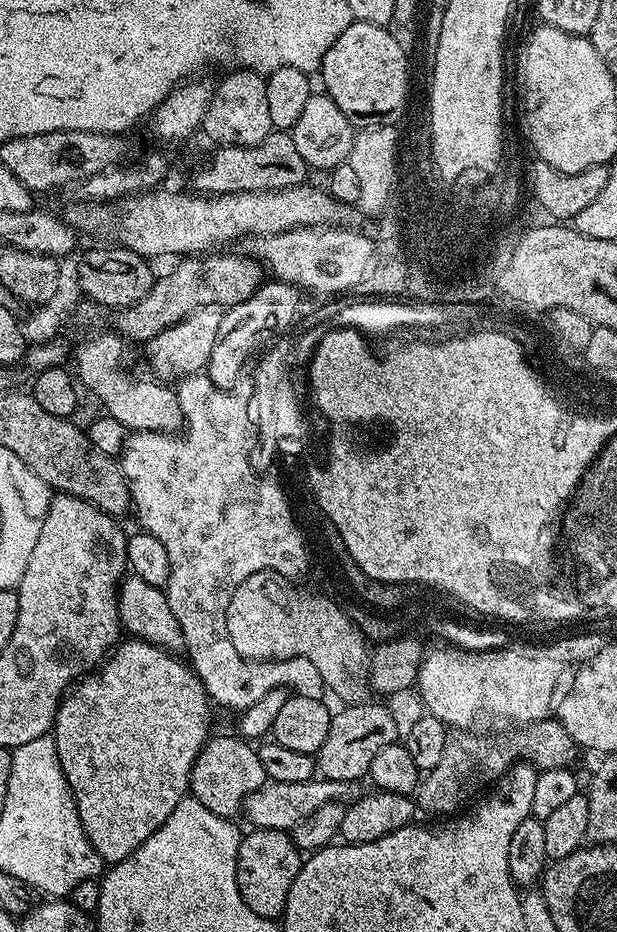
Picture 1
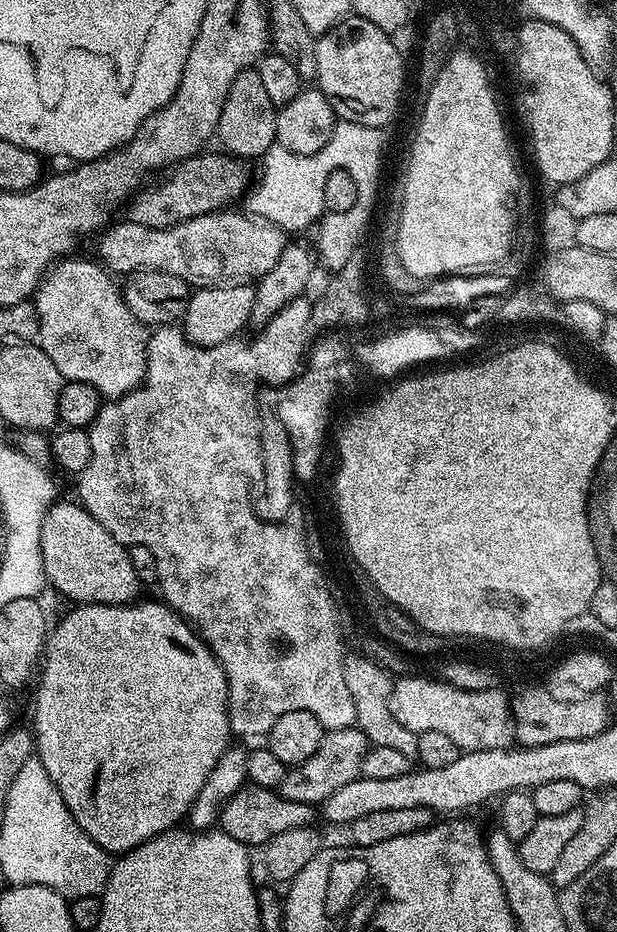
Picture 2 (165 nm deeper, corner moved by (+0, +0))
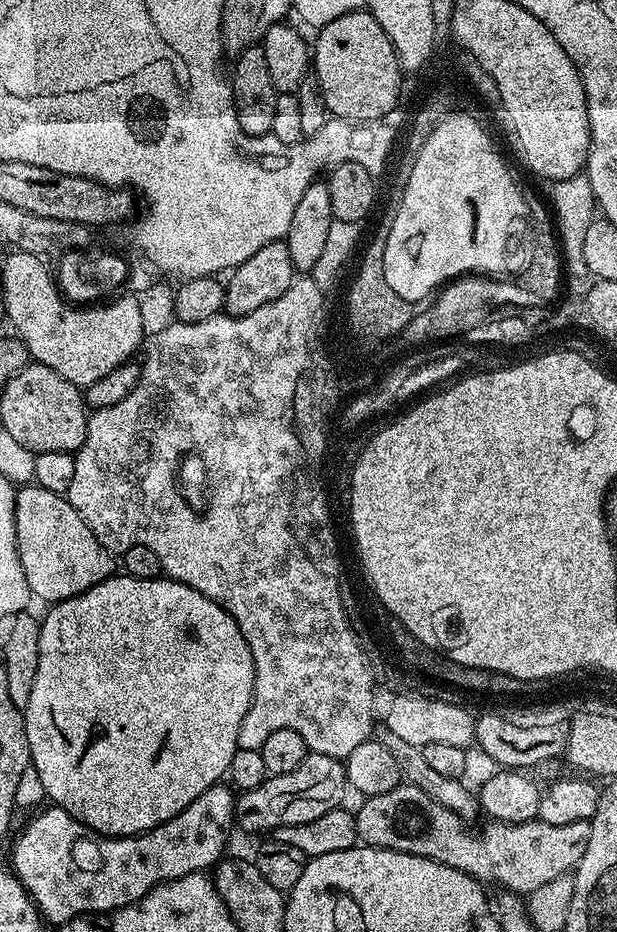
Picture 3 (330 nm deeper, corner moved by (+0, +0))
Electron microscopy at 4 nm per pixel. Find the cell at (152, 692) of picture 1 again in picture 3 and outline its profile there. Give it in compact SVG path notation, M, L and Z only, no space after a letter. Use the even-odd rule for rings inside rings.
M113 574L98 582L81 596L61 600L51 605L52 612L40 620L38 638L38 674L34 674L34 690L30 690L30 702L24 709L26 742L30 746L31 771L36 771L44 792L55 807L66 810L78 822L82 822L93 833L105 836L138 836L152 828L162 826L170 818L182 814L198 794L225 779L230 758L236 753L238 730L246 710L250 710L254 690L254 658L238 622L230 618L228 611L218 602L198 594L190 586L177 580L157 578L134 578L127 574Z

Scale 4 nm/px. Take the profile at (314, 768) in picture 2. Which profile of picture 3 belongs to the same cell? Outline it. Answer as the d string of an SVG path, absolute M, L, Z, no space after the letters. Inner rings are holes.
M309 752L302 766L290 770L290 774L269 776L262 782L262 786L254 786L254 790L239 793L236 798L235 827L244 832L273 833L282 826L298 826L302 822L314 822L321 809L308 808L311 804L328 806L340 796L340 791L345 791L346 777L344 765L341 761L326 754Z

